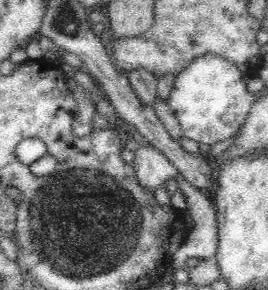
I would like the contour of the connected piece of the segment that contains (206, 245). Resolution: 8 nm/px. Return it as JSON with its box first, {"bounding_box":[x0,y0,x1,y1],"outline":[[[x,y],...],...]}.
{"bounding_box":[171,173,218,269],"outline":[[[180,173],[172,177],[175,179],[179,192],[185,198],[184,213],[190,214],[194,227],[192,234],[184,240],[178,251],[172,254],[171,263],[175,269],[185,267],[186,259],[212,259],[218,247],[216,236],[216,210],[213,198],[200,192],[190,185]]]}

